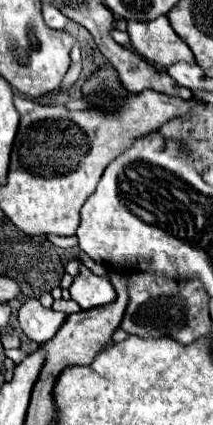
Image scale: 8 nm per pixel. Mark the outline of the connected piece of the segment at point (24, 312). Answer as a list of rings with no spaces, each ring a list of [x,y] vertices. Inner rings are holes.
[[[28,298],[20,308],[18,320],[30,340],[44,344],[52,340],[52,336],[58,332],[58,328],[66,320],[66,314],[56,312],[52,308],[44,308],[36,298]]]

